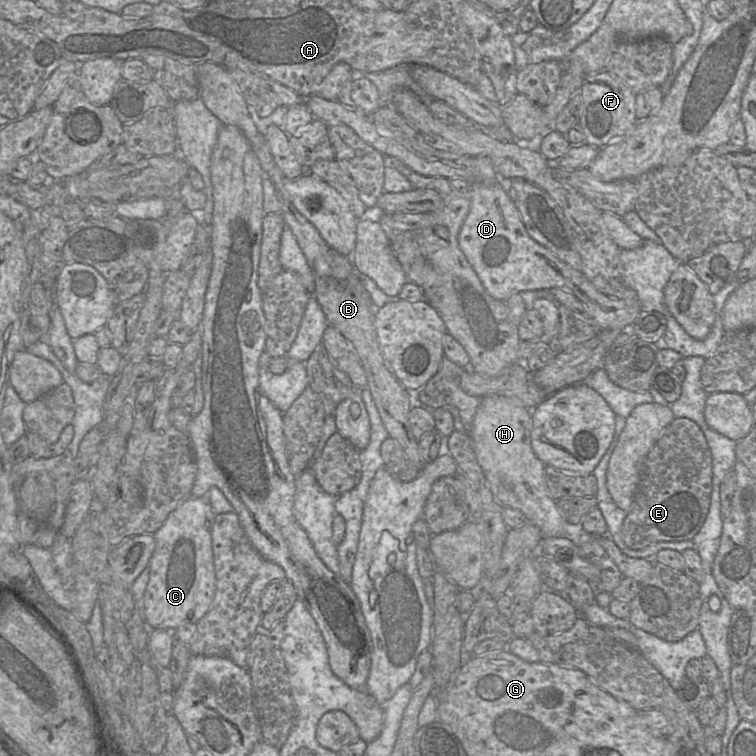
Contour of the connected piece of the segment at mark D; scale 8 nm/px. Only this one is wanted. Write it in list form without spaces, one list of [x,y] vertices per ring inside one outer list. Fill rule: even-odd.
[[[485,156],[470,157],[470,167],[475,169],[479,180],[470,184],[470,207],[458,235],[458,244],[487,292],[494,299],[506,301],[514,292],[562,288],[571,292],[583,303],[598,331],[628,331],[641,311],[639,300],[609,298],[599,292],[581,271],[573,269],[552,251],[536,242],[528,234],[517,207],[501,185],[501,179],[497,175],[490,158]]]

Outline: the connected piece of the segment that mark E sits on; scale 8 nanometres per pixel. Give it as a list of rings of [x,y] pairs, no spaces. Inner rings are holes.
[[[677,418],[664,429],[647,454],[633,506],[622,526],[625,544],[634,550],[657,542],[692,540],[710,507],[712,456],[701,428],[688,418]]]

